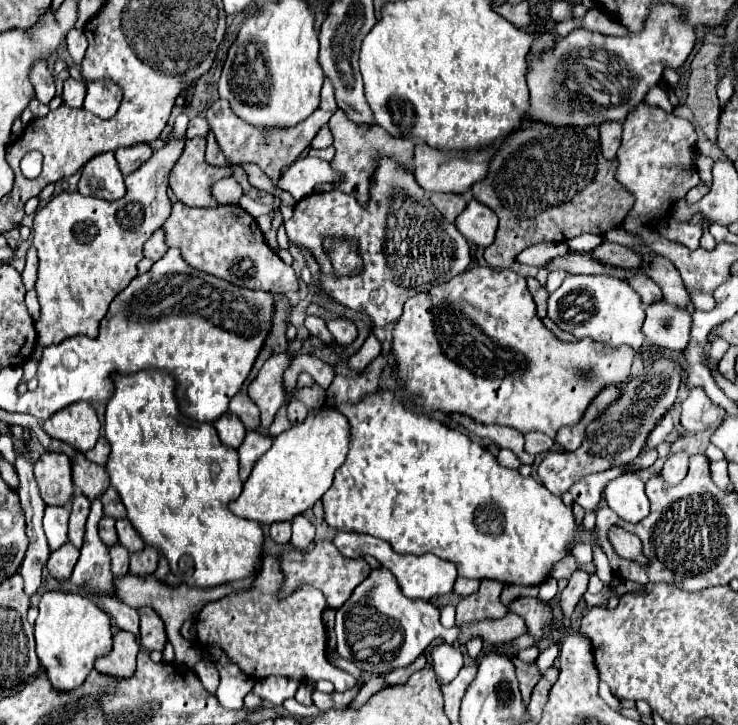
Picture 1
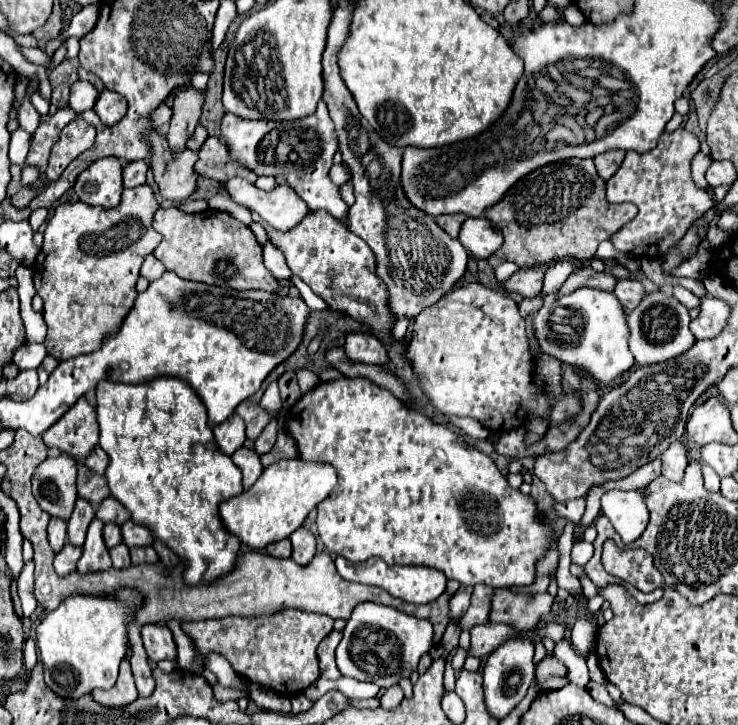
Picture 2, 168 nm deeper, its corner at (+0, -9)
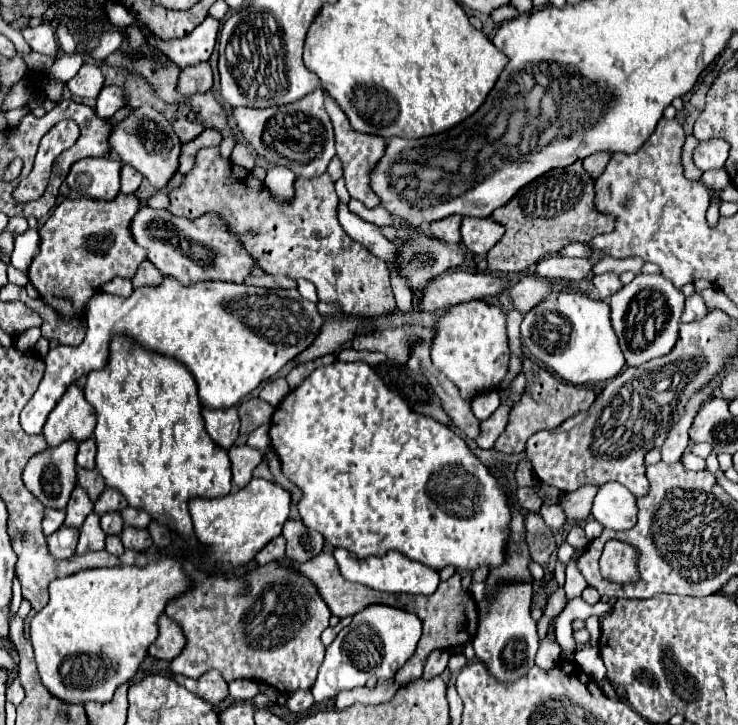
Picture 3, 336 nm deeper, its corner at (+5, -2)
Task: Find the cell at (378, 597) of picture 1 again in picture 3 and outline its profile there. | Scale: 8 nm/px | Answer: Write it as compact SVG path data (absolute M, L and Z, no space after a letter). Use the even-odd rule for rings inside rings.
M386 604L366 606L352 616L350 626L346 630L342 628L336 640L326 648L326 658L320 666L316 684L312 686L314 700L322 702L334 698L336 692L364 686L372 676L382 682L394 680L396 672L412 658L420 634L422 622L416 614Z

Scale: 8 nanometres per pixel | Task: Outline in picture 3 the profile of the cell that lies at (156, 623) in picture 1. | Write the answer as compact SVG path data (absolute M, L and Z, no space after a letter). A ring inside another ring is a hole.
M162 614L158 618L158 638L148 648L148 654L154 658L174 660L184 646L186 646L186 638L182 634L182 628L176 622L172 622L166 614Z

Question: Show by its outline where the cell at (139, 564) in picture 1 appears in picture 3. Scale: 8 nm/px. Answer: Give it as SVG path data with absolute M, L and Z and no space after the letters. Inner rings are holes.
M124 528L122 534L122 544L124 548L136 550L136 552L146 552L152 548L152 538L148 534L148 530L134 530L134 528Z

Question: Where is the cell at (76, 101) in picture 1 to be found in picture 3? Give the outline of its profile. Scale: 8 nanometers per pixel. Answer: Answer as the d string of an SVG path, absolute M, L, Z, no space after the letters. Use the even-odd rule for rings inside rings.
M84 64L78 74L68 82L68 90L72 96L84 98L84 100L96 100L104 84L104 76L98 66L94 64Z

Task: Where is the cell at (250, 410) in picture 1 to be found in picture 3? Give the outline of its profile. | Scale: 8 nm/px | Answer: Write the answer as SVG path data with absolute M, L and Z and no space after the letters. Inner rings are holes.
M250 398L242 404L238 404L238 416L240 416L240 434L250 434L256 430L260 424L270 422L274 414L274 406L260 400L260 398Z

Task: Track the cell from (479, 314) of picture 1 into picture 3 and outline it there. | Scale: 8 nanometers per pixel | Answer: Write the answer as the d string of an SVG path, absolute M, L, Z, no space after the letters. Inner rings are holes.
M470 300L450 306L444 316L434 324L436 336L430 342L430 360L460 390L464 400L478 394L492 392L508 374L510 348L506 334L506 314L500 306L486 304L484 300Z

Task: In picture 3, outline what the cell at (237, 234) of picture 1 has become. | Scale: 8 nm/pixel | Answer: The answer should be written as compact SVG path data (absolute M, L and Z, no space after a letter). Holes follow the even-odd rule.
M142 206L130 224L138 246L148 250L148 260L164 274L182 284L196 284L202 280L244 282L258 262L246 252L240 238L228 228L218 214L204 214L200 218L180 218L168 210L156 210Z

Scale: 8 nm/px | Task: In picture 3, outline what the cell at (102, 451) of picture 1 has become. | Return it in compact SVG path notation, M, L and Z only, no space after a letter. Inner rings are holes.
M88 438L88 440L80 442L78 456L76 456L76 462L78 462L78 466L92 470L92 468L96 468L96 462L94 462L94 458L96 458L96 442L94 442L94 438Z

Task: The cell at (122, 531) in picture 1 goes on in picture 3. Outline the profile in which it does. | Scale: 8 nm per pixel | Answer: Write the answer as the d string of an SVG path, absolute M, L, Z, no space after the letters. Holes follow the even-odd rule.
M126 508L120 512L122 520L124 520L124 526L132 526L132 528L140 528L144 530L148 524L150 524L150 514L146 514L144 510L138 510L138 508Z

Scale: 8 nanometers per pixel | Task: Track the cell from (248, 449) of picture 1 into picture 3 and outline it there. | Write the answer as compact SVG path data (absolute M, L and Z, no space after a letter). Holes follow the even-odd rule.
M244 444L244 446L232 446L228 450L228 454L230 454L230 460L232 460L232 480L234 480L234 484L238 488L246 486L252 478L254 468L262 460L262 452Z

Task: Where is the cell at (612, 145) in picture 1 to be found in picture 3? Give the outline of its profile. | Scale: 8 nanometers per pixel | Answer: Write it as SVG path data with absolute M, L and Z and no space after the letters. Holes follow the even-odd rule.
M610 152L592 154L592 156L588 156L588 158L584 160L584 168L586 168L586 172L588 172L592 178L598 178L598 176L604 172L604 168L608 166L610 158L612 158Z

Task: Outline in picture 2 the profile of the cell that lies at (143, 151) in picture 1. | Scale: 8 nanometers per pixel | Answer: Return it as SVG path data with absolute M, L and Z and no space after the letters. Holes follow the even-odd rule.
M131 161L125 165L123 169L123 185L125 187L135 187L135 185L143 185L145 183L145 175L147 175L147 163L145 161Z

